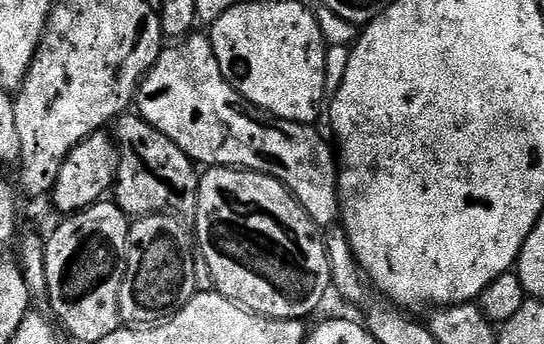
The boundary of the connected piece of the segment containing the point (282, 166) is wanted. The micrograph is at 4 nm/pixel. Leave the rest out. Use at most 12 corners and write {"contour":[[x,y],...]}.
{"contour":[[208,34],[162,50],[136,114],[206,168],[279,180],[323,235],[332,290],[367,302],[339,163],[316,126],[223,77]]}

